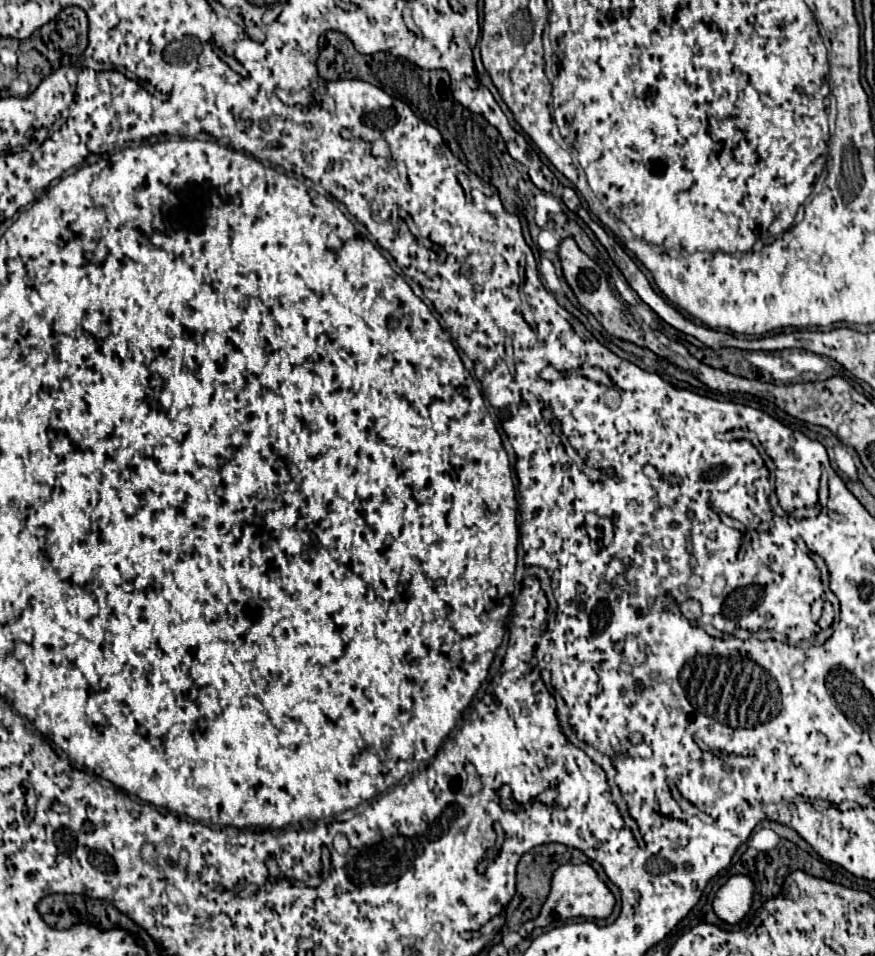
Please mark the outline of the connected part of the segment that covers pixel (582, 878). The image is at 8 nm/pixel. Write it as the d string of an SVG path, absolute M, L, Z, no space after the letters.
M564 864L558 866L552 874L550 880L550 894L542 906L542 912L538 916L538 920L526 924L528 932L534 926L548 926L554 922L556 916L560 916L562 920L574 918L574 916L584 916L584 918L606 918L610 916L614 908L614 896L608 890L608 886L598 878L596 870L590 864Z

